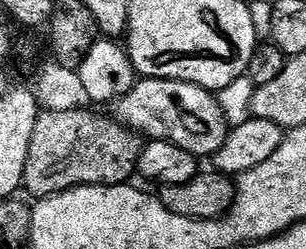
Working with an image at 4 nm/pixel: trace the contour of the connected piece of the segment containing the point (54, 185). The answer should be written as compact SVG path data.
M64 108L61 112L44 110L40 113L29 140L29 156L25 160L22 189L28 190L32 199L38 200L51 194L60 194L62 190L72 190L74 186L122 186L130 183L138 171L139 156L144 145L144 139L136 131L130 130L114 116L106 118L91 110L71 108Z

